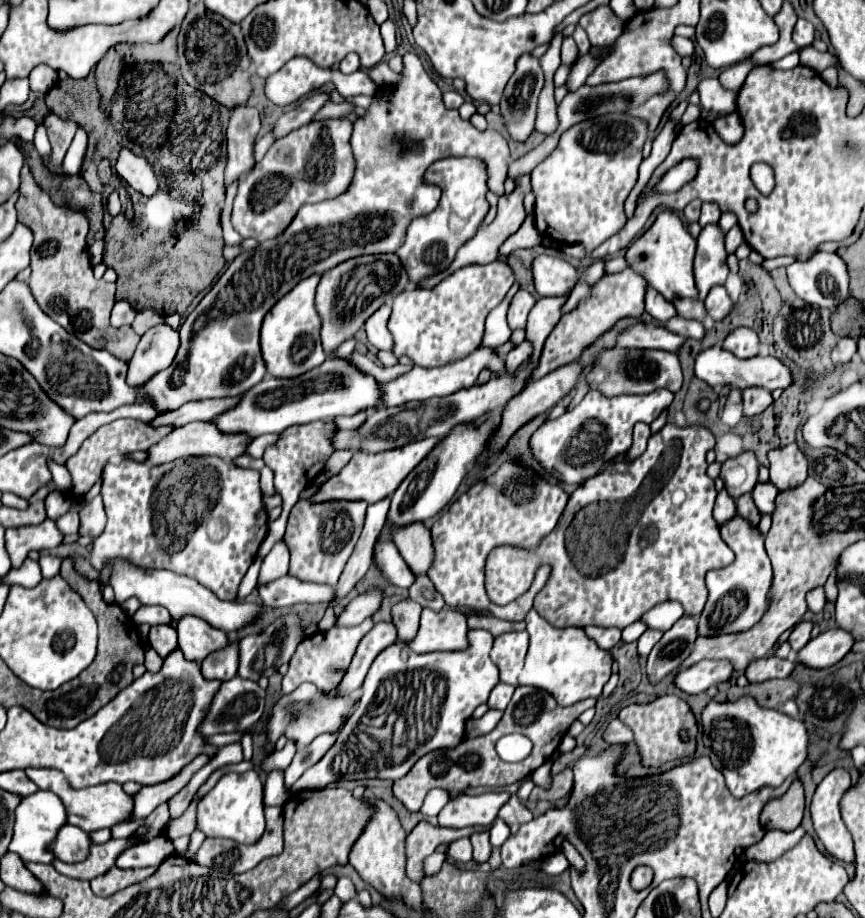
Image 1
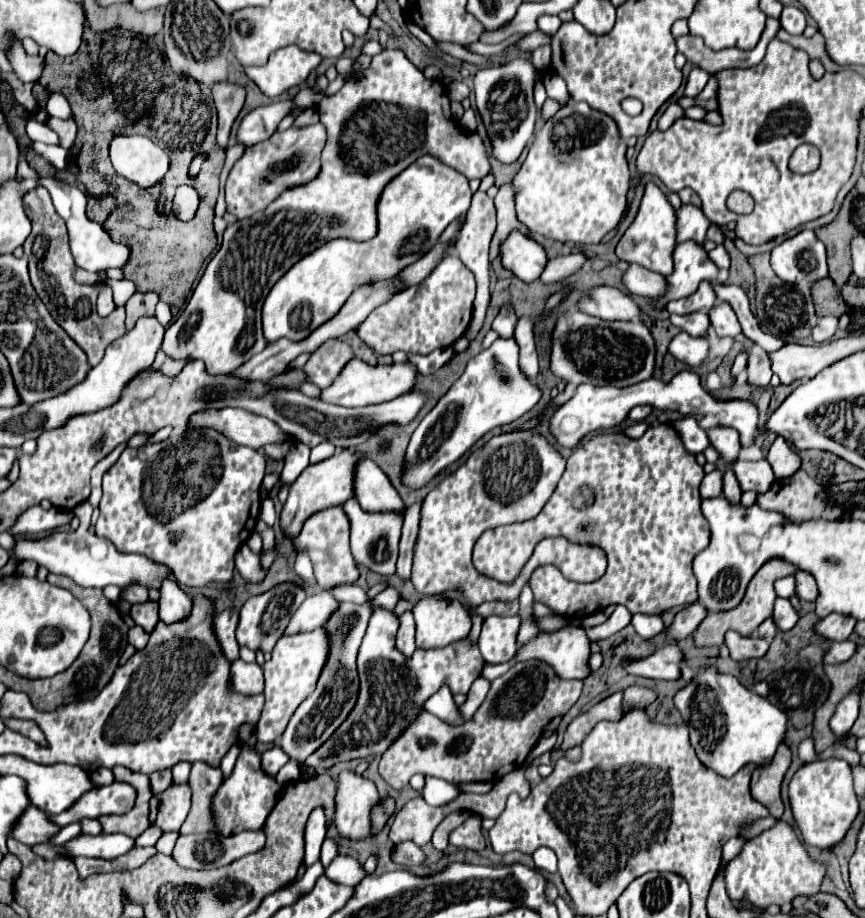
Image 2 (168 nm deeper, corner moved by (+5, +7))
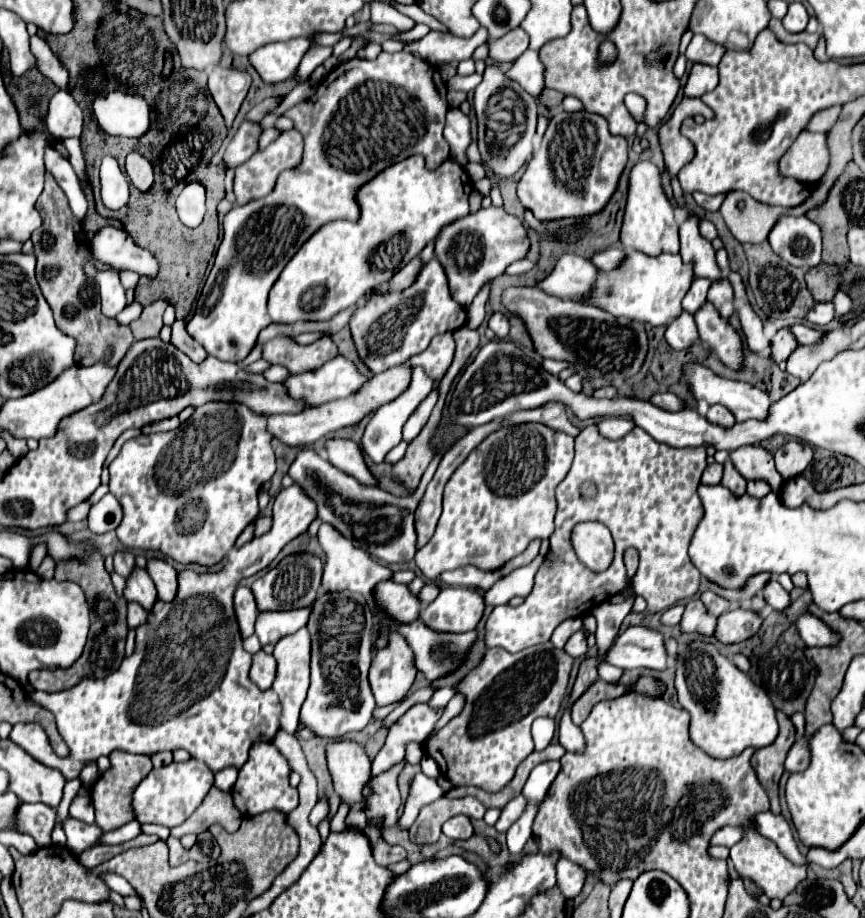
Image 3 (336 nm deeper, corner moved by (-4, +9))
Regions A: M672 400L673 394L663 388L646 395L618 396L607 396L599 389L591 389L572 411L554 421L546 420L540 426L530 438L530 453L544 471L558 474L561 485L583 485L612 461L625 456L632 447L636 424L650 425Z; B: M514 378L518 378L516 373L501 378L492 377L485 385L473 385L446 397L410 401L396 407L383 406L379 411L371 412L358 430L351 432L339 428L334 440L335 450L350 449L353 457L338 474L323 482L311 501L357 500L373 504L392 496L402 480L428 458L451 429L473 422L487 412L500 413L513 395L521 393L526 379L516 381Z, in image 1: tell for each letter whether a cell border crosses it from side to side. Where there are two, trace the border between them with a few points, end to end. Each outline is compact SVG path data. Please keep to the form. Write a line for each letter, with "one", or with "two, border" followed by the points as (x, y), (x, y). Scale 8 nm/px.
A: one
B: two, border (442, 437), (428, 436), (378, 452), (360, 449), (353, 452)

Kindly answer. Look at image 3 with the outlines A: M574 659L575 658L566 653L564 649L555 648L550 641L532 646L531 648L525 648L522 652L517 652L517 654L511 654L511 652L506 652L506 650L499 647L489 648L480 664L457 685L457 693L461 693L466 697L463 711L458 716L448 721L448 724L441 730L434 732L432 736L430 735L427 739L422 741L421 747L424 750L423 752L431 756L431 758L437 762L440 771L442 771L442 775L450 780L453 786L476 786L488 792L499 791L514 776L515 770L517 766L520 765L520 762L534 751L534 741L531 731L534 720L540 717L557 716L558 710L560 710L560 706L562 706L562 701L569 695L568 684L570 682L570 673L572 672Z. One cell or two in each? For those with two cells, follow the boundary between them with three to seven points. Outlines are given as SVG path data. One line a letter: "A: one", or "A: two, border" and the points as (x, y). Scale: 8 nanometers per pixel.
A: one

